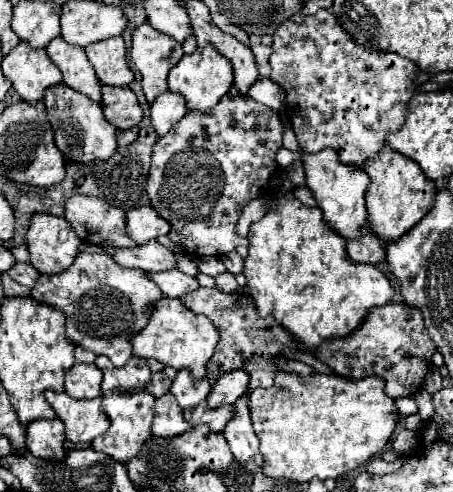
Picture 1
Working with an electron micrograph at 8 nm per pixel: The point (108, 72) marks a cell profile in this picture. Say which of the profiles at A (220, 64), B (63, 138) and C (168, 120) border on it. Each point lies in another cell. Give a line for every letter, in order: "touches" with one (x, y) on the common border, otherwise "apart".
A: apart
B: apart
C: apart

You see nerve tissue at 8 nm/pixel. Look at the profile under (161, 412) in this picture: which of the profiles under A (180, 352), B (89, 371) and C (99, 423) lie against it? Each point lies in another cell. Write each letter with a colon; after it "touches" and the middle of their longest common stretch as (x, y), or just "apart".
A: apart
B: apart
C: apart

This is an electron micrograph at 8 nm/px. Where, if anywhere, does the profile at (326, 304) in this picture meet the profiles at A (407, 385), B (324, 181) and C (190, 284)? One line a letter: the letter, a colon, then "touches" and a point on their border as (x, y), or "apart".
A: touches (357, 329)
B: touches (330, 224)
C: apart

